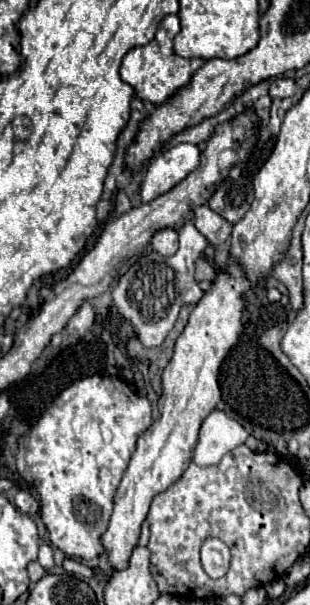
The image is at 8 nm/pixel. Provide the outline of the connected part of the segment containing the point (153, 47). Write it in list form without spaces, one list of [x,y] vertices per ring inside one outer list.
[[[166,16],[162,22],[160,22],[160,28],[156,32],[156,38],[146,44],[146,46],[138,46],[138,48],[132,48],[124,60],[122,60],[122,66],[120,66],[120,78],[130,84],[136,94],[146,100],[146,102],[152,102],[154,106],[158,104],[164,104],[180,86],[186,86],[190,82],[190,76],[204,64],[202,58],[182,58],[174,52],[172,48],[172,38],[180,32],[180,20],[178,16]]]

